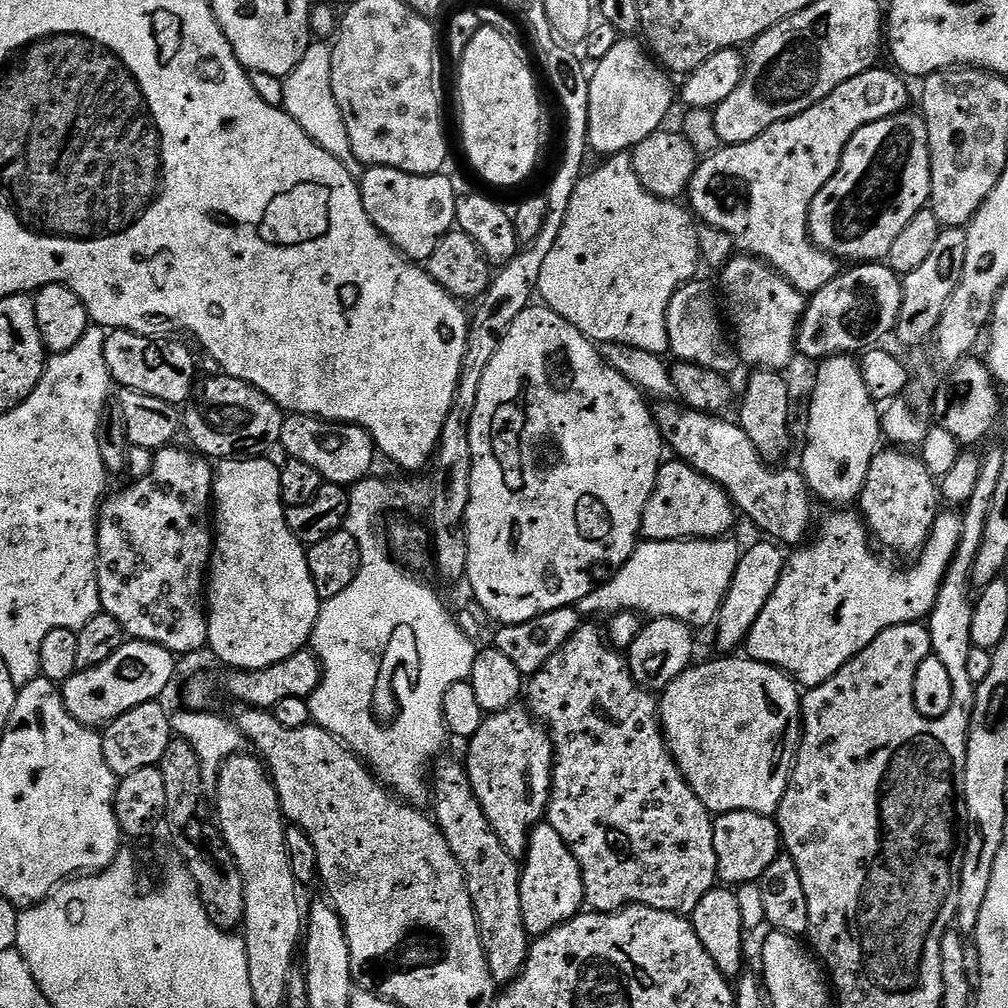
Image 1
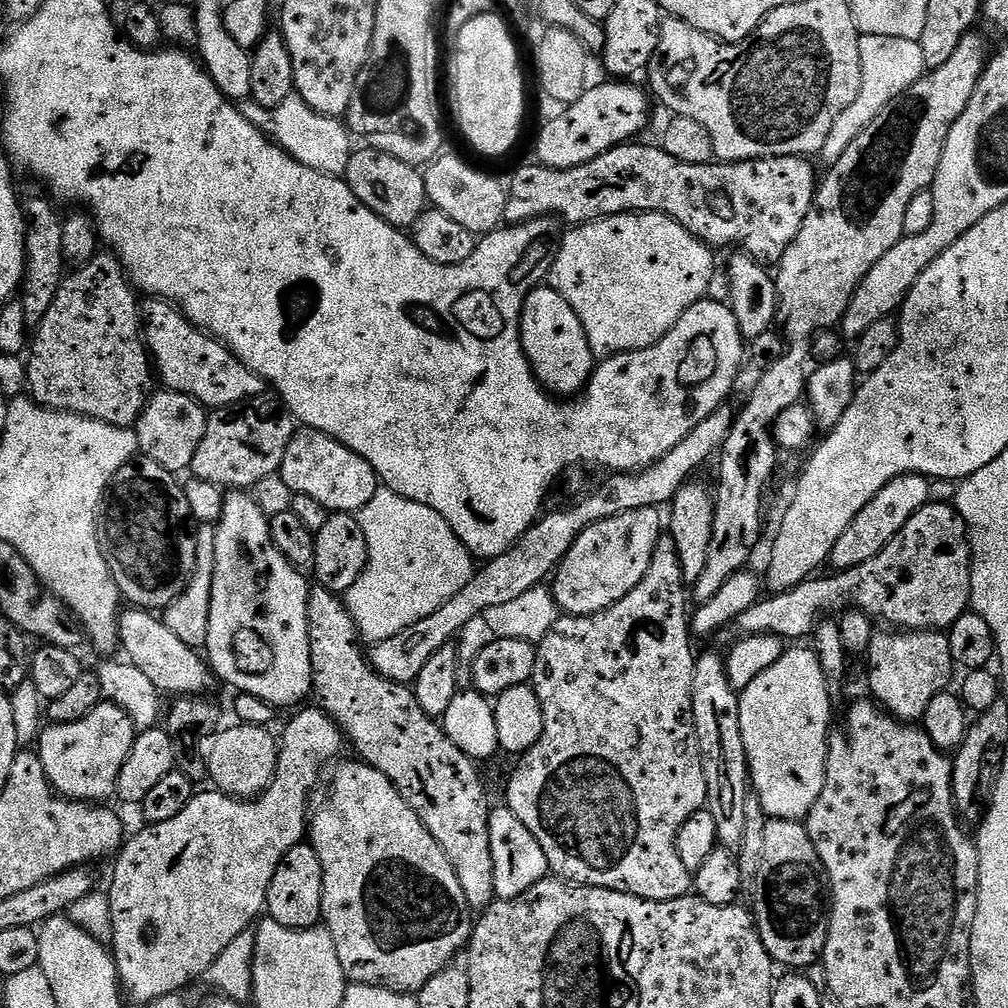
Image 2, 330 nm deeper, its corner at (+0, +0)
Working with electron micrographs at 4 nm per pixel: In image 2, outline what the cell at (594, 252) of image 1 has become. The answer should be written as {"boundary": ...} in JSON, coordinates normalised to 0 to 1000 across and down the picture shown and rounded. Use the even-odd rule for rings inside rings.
{"boundary":[[[616,210],[613,214],[587,218],[561,229],[542,282],[558,292],[558,296],[565,300],[565,308],[573,312],[588,354],[602,355],[612,353],[614,349],[632,349],[653,340],[685,304],[699,297],[704,276],[712,269],[706,253],[708,250],[703,243],[656,210]]]}

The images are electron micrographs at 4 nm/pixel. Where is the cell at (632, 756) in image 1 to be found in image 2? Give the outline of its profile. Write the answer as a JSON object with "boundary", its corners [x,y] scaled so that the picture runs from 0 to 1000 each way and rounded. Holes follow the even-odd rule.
{"boundary":[[[659,530],[651,540],[645,565],[641,565],[641,573],[637,573],[637,577],[633,577],[633,581],[629,581],[629,585],[621,589],[621,593],[609,597],[609,601],[599,607],[590,607],[584,611],[557,610],[533,640],[528,680],[538,700],[538,732],[534,732],[525,746],[513,753],[516,755],[504,774],[502,801],[512,809],[514,815],[522,819],[522,823],[526,823],[526,827],[530,827],[530,831],[534,831],[534,839],[538,839],[538,847],[542,847],[544,863],[549,870],[572,879],[620,885],[638,893],[668,893],[688,884],[688,869],[681,863],[681,859],[677,859],[677,851],[673,851],[671,832],[681,812],[701,799],[702,785],[687,707],[690,647],[687,645],[686,639],[688,636],[683,595],[685,599],[685,591],[673,558],[673,544],[666,530]]]}

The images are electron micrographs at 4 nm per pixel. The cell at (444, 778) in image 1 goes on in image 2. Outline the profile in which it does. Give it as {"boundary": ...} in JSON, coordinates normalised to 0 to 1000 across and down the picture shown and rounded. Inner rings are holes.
{"boundary":[[[313,581],[306,588],[306,632],[308,633],[308,657],[310,658],[310,685],[313,697],[318,706],[330,714],[342,731],[353,741],[360,757],[373,762],[399,788],[399,792],[409,801],[411,808],[427,823],[431,835],[438,839],[450,867],[454,867],[454,879],[462,887],[465,902],[479,903],[493,892],[490,883],[490,853],[486,847],[486,819],[484,807],[486,797],[476,775],[473,755],[467,754],[439,724],[430,711],[415,700],[412,686],[406,680],[392,679],[379,673],[369,665],[362,644],[358,639],[358,629],[353,624],[351,613],[345,608],[344,598],[334,588]]]}

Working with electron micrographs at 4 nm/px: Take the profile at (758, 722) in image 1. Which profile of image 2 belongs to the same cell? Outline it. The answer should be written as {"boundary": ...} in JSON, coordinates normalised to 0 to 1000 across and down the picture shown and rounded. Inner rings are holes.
{"boundary":[[[786,641],[733,688],[744,782],[767,813],[797,814],[815,788],[827,703],[807,644]]]}

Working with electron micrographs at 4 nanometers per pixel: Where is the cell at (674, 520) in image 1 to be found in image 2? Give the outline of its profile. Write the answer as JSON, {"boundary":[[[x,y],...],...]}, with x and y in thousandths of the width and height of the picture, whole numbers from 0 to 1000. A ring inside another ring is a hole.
{"boundary":[[[654,504],[625,506],[625,510],[601,514],[577,526],[546,575],[555,606],[564,611],[584,611],[599,607],[609,597],[621,593],[641,573],[641,565],[645,565],[647,551],[657,531],[655,511]]]}

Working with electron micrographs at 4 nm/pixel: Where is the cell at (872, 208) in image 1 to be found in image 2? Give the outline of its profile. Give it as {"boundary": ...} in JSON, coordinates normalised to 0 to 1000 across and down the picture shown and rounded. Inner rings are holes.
{"boundary":[[[965,30],[957,34],[954,42],[950,42],[950,50],[946,50],[946,54],[942,54],[941,60],[935,62],[935,65],[918,70],[913,79],[907,81],[907,85],[903,85],[903,89],[899,89],[891,97],[887,97],[887,101],[883,101],[883,105],[879,105],[875,109],[875,113],[871,113],[871,117],[867,117],[867,121],[863,121],[863,125],[859,125],[859,129],[855,129],[855,133],[851,133],[851,137],[847,137],[847,141],[843,141],[843,145],[839,145],[839,153],[835,153],[835,157],[831,157],[831,161],[820,168],[821,176],[818,179],[816,176],[813,180],[810,195],[806,197],[804,208],[796,220],[796,228],[792,228],[788,240],[784,240],[780,252],[774,257],[774,261],[768,270],[770,296],[772,299],[772,328],[776,334],[777,349],[767,361],[763,361],[761,365],[753,370],[754,378],[747,383],[746,390],[743,391],[742,398],[738,401],[738,406],[735,409],[733,406],[729,410],[724,431],[720,431],[720,438],[715,442],[712,449],[714,477],[711,478],[710,482],[708,480],[710,509],[708,510],[708,522],[706,523],[706,533],[704,534],[704,551],[700,553],[700,565],[696,565],[696,573],[692,573],[692,577],[686,580],[685,583],[686,590],[691,600],[698,599],[704,593],[708,593],[708,589],[712,589],[712,585],[716,585],[716,581],[720,581],[720,577],[724,577],[724,573],[728,568],[739,566],[743,563],[742,555],[745,554],[746,547],[749,546],[750,539],[754,536],[754,527],[758,524],[758,487],[761,486],[762,479],[765,478],[766,471],[770,468],[770,451],[772,451],[770,434],[768,432],[770,416],[772,411],[776,411],[776,407],[784,407],[784,403],[793,401],[799,396],[800,382],[804,372],[804,350],[808,331],[828,326],[832,322],[833,316],[839,312],[839,304],[843,304],[843,296],[847,292],[847,288],[853,283],[855,276],[859,276],[859,272],[863,272],[863,264],[867,264],[867,260],[871,260],[871,256],[875,256],[875,252],[879,252],[879,248],[883,248],[883,244],[887,244],[897,234],[895,219],[897,213],[899,213],[899,204],[903,204],[903,196],[907,196],[907,192],[924,188],[925,178],[928,177],[931,169],[931,161],[935,161],[935,149],[938,145],[938,137],[942,133],[946,121],[950,121],[950,117],[954,117],[954,109],[958,109],[962,97],[966,97],[966,89],[970,85],[972,74],[976,72],[976,68],[980,65],[981,59],[982,51],[980,52],[980,44],[976,41],[975,34],[971,30]]]}

